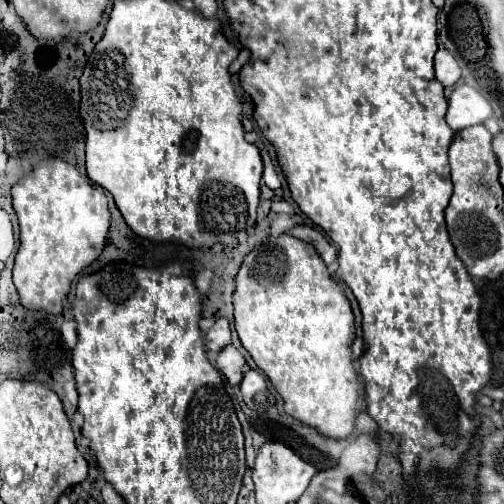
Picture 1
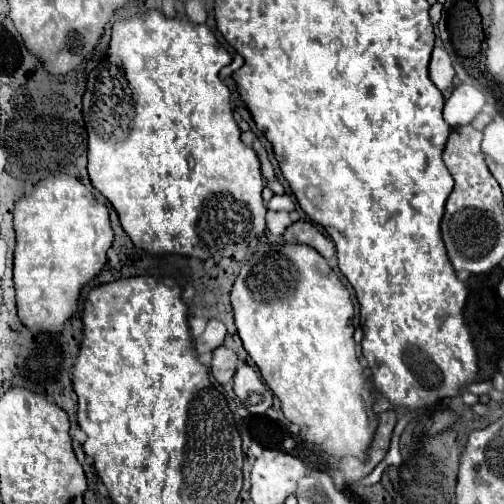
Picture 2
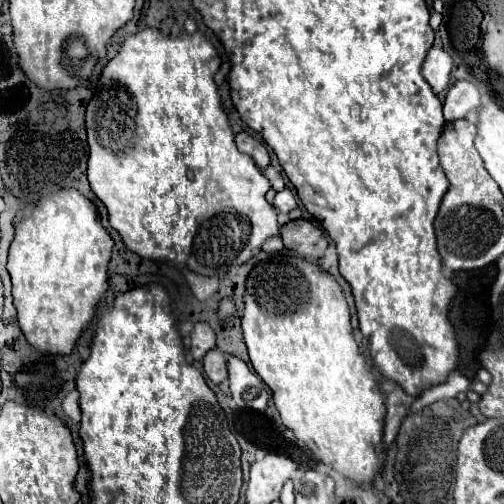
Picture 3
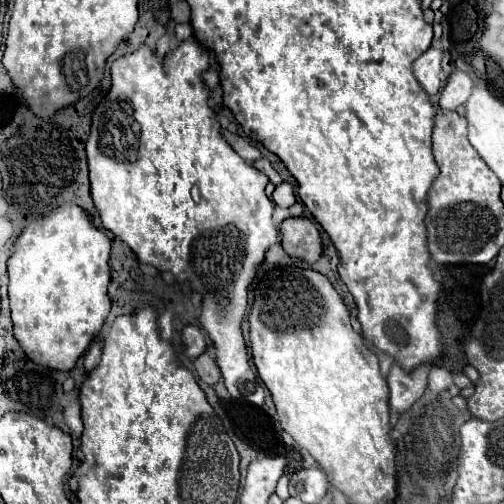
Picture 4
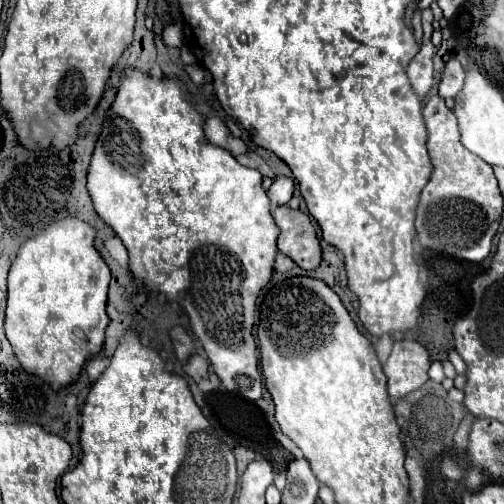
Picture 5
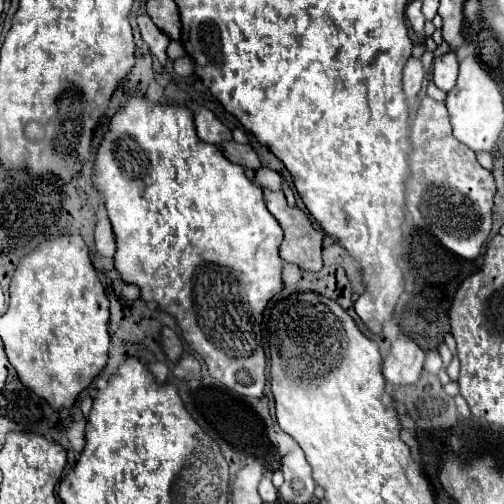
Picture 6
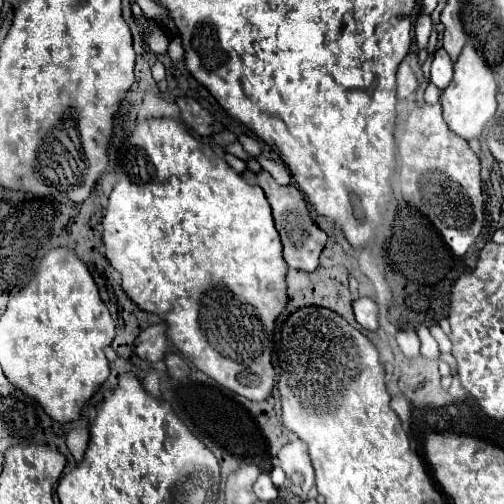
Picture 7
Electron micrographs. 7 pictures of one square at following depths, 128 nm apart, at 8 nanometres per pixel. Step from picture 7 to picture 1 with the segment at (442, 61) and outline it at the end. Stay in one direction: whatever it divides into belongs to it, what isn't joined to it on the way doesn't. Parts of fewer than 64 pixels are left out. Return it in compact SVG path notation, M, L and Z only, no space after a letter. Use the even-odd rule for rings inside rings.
M468 84L454 88L448 100L448 114L446 114L446 122L452 130L460 132L468 126L484 124L492 116L494 116L492 106L478 90L474 90Z

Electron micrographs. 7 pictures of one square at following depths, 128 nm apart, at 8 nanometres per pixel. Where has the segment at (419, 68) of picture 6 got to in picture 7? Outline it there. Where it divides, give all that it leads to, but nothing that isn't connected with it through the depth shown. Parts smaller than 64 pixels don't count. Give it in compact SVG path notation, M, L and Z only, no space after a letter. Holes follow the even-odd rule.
M406 60L400 64L396 78L398 78L398 98L400 98L400 100L412 96L414 90L418 88L418 78L416 78L416 74L412 72L412 68L408 66Z

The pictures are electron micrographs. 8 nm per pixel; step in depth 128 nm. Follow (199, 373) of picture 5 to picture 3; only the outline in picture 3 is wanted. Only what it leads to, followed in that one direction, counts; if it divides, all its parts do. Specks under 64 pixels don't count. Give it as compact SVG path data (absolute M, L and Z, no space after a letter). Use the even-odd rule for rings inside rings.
M218 348L210 350L204 356L204 374L214 382L214 384L222 384L228 378L228 356L224 352L220 352Z

